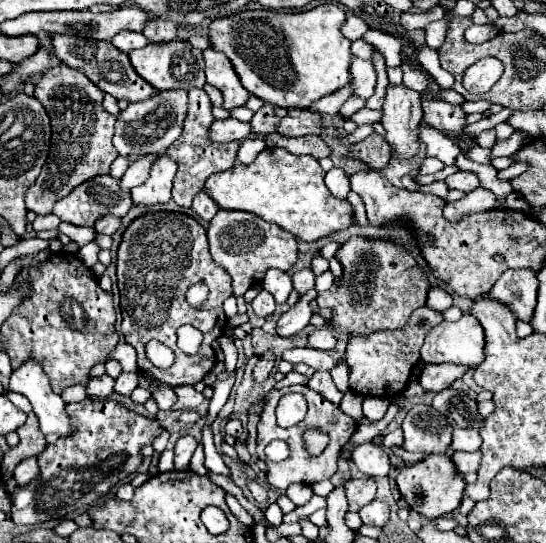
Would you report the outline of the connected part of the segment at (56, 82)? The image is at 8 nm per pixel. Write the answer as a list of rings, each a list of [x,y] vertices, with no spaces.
[[[66,63],[48,69],[40,77],[34,95],[44,105],[50,117],[52,145],[42,173],[38,175],[36,183],[26,191],[26,207],[36,215],[48,215],[52,213],[54,203],[60,197],[66,197],[76,185],[110,171],[112,161],[118,157],[112,145],[116,117],[104,111],[104,93],[96,85],[92,85],[90,79],[84,77],[84,73],[78,73],[78,69],[68,67]]]

